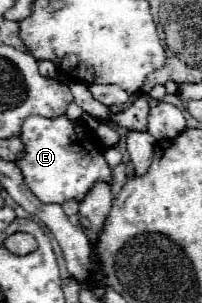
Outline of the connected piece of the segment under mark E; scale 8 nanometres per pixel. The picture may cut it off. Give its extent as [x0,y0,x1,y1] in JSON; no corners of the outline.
[16,114,112,204]

